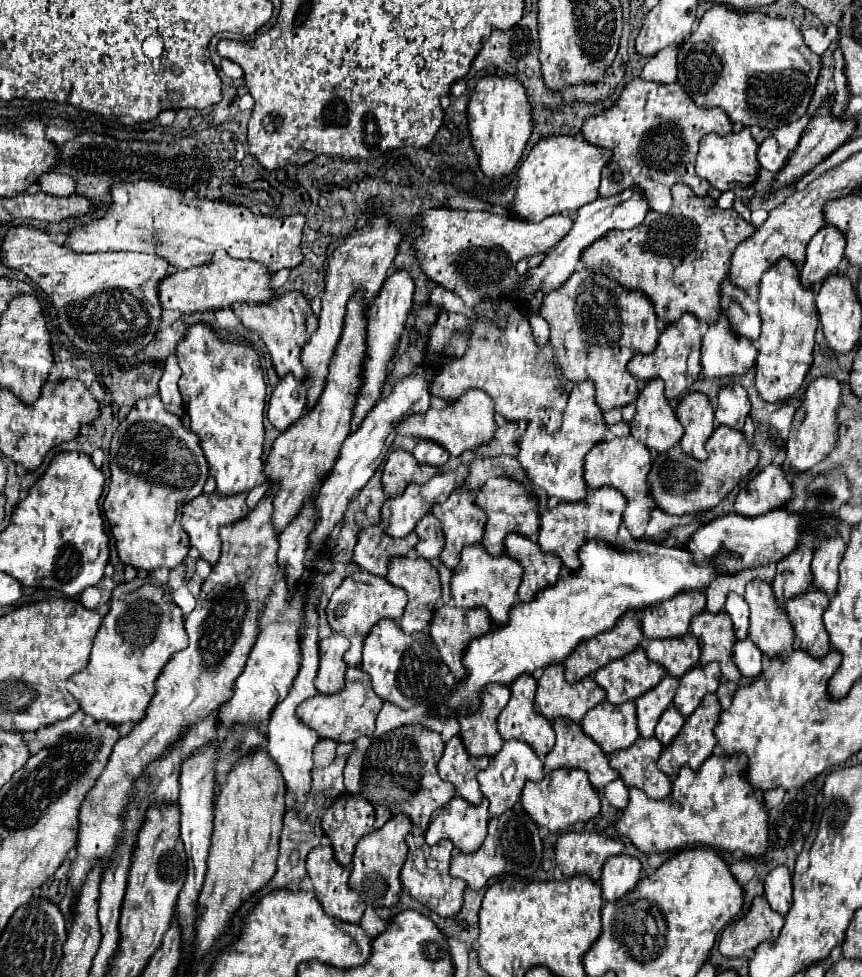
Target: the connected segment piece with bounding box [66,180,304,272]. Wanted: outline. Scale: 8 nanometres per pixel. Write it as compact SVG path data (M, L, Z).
M136 180L136 182L120 182L112 186L112 206L104 218L86 222L70 230L70 238L66 246L76 252L112 252L112 250L126 250L126 252L148 252L166 258L178 270L202 266L212 260L216 250L226 250L232 258L252 258L268 266L272 272L282 268L294 268L302 260L300 240L302 240L304 216L286 216L286 218L270 218L262 214L254 214L250 208L240 204L226 204L214 200L188 200L184 194L172 188L164 188L156 182Z

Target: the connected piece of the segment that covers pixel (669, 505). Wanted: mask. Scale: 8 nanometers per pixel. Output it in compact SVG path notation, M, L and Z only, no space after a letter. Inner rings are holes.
M718 426L714 430L710 436L708 452L710 458L706 462L696 462L692 456L684 454L680 446L654 458L648 478L652 484L650 494L658 508L674 516L712 510L742 478L746 478L758 466L760 460L758 448L750 444L740 430L730 430L728 426Z

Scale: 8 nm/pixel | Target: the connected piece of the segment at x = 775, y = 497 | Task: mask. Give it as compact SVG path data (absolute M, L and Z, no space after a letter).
M766 466L756 478L742 488L734 502L734 512L740 516L760 516L786 504L792 486L780 466Z

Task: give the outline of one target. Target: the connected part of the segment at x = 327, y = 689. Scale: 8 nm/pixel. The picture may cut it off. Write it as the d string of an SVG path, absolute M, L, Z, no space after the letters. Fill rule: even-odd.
M332 634L320 640L320 668L316 676L316 688L322 694L336 694L344 688L344 674L346 662L342 660L344 652L348 650L348 638L342 634Z

